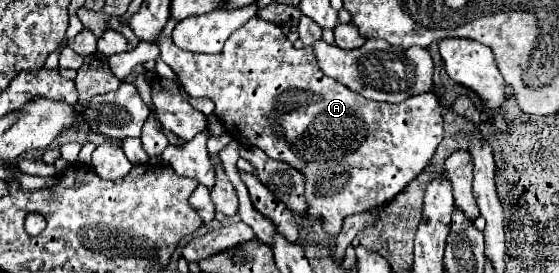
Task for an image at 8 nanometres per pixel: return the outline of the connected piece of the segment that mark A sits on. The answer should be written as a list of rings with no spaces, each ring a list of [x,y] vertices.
[[[253,17],[247,25],[239,27],[217,55],[183,51],[163,33],[155,37],[155,45],[159,47],[161,59],[177,73],[183,89],[191,97],[209,97],[215,103],[215,115],[235,141],[259,147],[271,159],[289,163],[303,173],[307,213],[321,217],[323,229],[329,237],[339,235],[345,217],[377,209],[393,201],[425,169],[443,139],[441,105],[431,91],[395,105],[367,101],[359,93],[327,77],[317,65],[313,47],[293,47],[279,25],[263,19]]]

